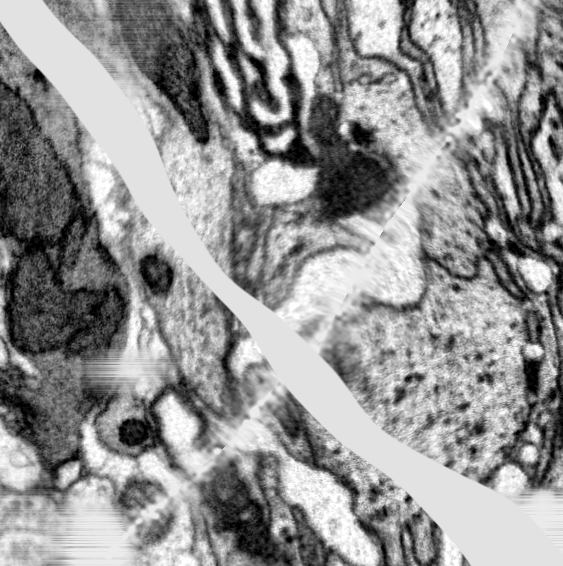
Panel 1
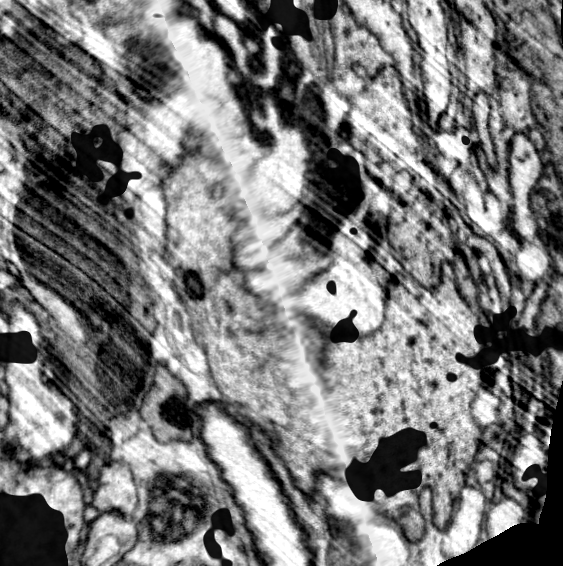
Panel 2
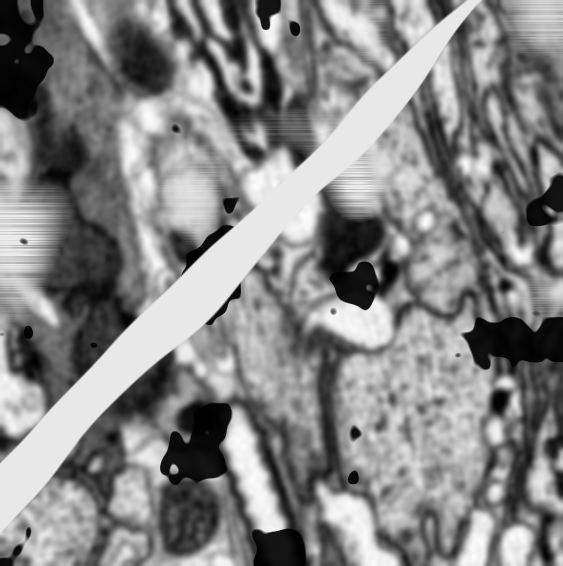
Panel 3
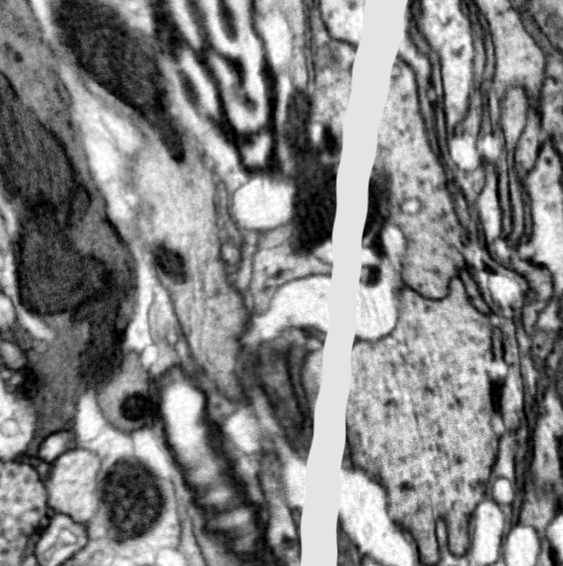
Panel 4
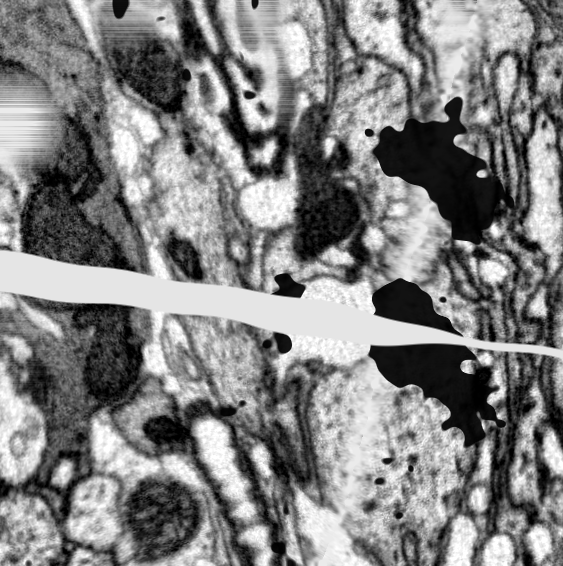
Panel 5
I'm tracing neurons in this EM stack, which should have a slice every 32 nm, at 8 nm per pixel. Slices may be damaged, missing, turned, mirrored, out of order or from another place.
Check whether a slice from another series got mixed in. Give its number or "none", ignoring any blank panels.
none

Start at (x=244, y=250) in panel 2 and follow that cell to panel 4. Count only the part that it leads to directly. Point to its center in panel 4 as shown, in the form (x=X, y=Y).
(x=231, y=253)

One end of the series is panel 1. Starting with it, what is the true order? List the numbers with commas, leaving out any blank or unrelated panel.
1, 4, 5, 3, 2

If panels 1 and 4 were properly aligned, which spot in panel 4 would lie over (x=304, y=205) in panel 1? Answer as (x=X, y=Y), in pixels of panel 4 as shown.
(x=283, y=233)

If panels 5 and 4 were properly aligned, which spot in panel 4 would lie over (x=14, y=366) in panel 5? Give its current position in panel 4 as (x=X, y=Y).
(x=7, y=371)

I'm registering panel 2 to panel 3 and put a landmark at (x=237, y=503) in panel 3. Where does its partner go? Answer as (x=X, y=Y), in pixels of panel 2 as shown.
(x=228, y=491)

